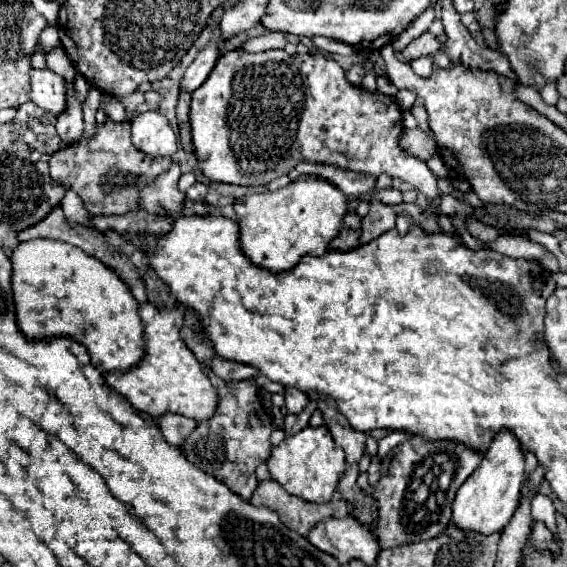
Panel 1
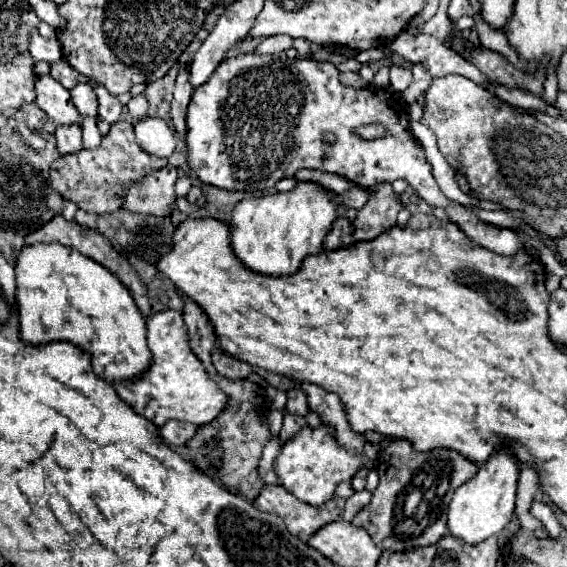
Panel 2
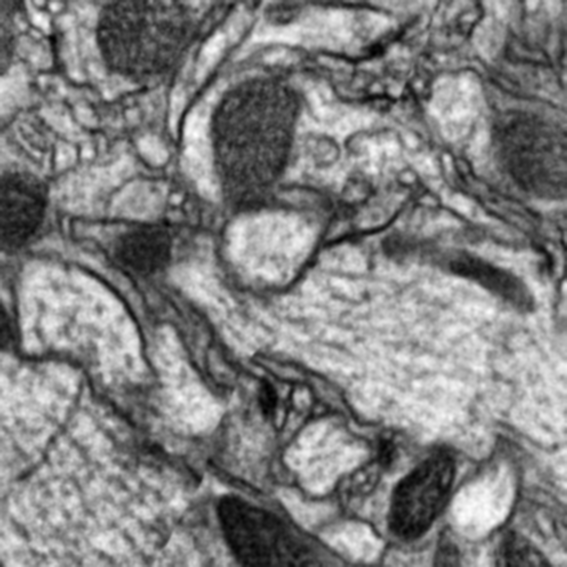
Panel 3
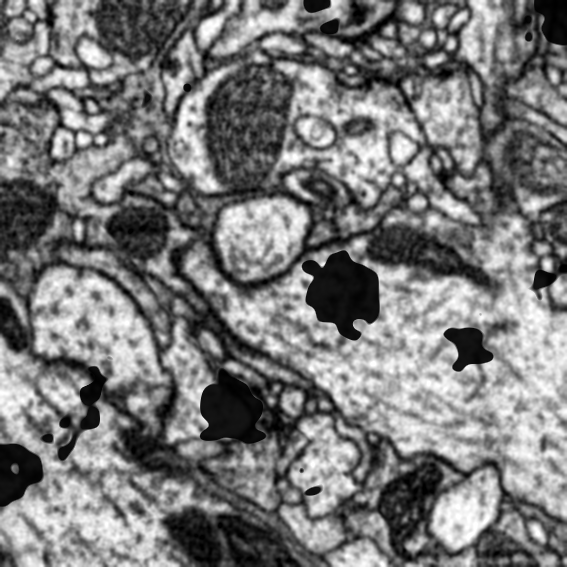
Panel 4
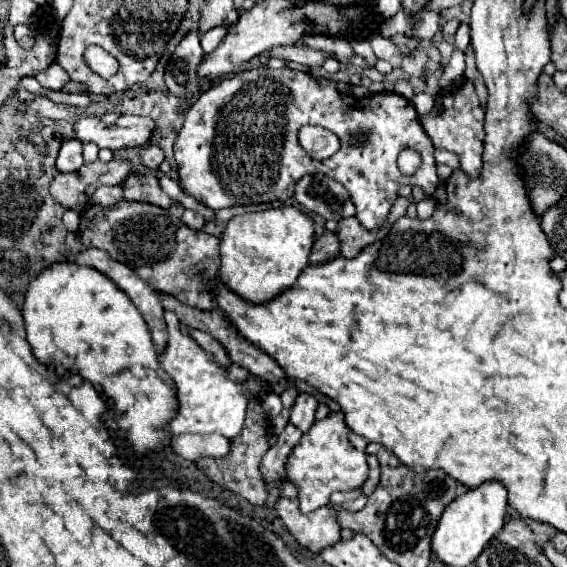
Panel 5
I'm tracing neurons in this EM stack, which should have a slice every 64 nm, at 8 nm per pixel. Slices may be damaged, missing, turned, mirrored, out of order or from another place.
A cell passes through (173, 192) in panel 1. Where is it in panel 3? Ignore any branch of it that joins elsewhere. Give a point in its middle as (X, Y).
(140, 200)

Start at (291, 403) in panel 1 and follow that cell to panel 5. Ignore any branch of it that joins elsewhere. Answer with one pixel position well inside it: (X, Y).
(303, 411)

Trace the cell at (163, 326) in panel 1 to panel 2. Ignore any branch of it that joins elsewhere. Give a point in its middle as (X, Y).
(176, 386)

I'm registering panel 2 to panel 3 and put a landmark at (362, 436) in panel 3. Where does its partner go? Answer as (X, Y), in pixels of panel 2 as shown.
(358, 445)

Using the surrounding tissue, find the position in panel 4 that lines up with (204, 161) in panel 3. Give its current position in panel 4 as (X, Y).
(201, 144)

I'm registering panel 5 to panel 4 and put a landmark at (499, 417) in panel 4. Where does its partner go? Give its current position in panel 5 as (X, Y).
(506, 425)

